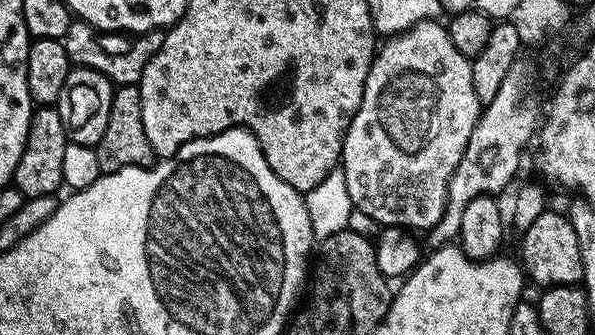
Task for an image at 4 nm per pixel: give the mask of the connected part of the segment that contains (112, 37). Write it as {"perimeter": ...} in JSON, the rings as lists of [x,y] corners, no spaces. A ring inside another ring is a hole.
{"perimeter":[[[73,21],[70,29],[66,29],[62,40],[69,64],[77,68],[88,68],[104,74],[113,85],[139,84],[142,73],[152,62],[154,53],[162,49],[165,32],[148,31],[145,35],[131,35],[128,33],[104,33],[91,27],[83,21]]]}

